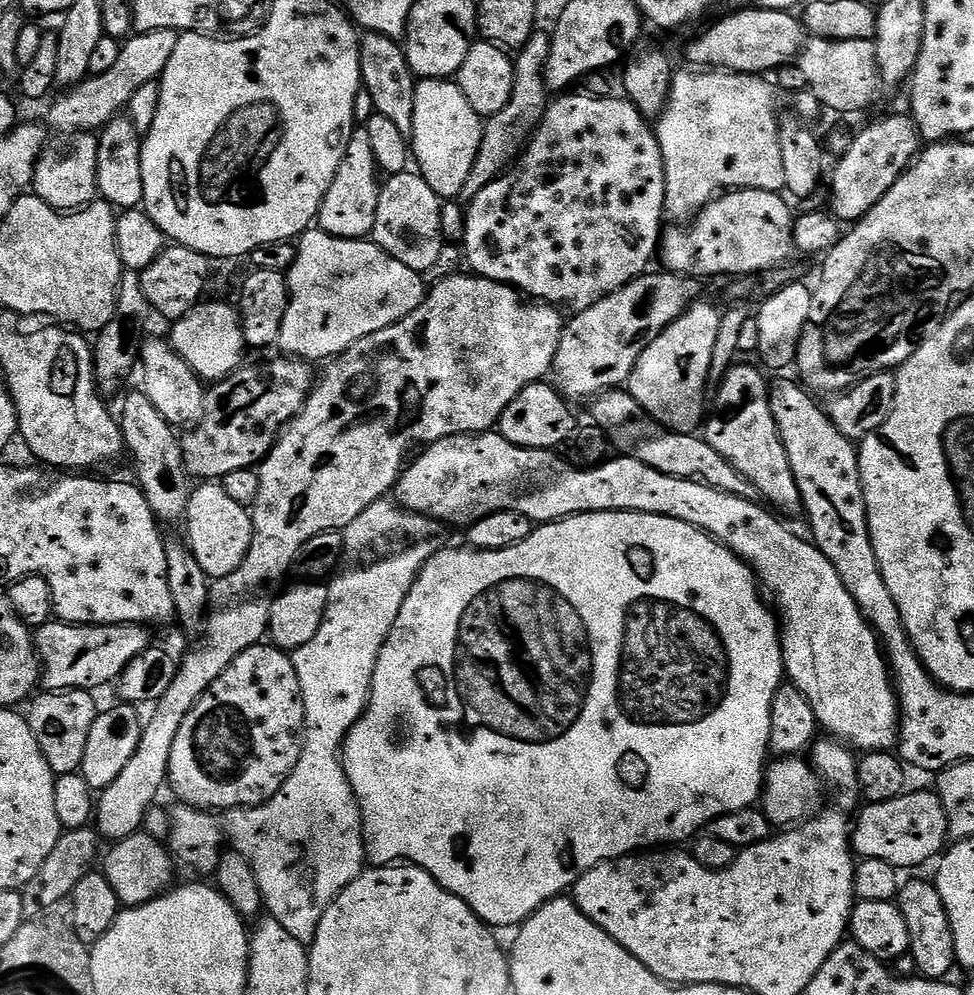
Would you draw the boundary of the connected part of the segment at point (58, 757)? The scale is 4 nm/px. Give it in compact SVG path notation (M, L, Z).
M83 688L62 692L45 691L43 695L37 695L31 701L32 709L26 712L30 730L34 730L34 738L38 738L38 746L52 772L57 776L79 773L82 754L86 754L86 738L90 738L90 726L94 726L98 715L96 700L92 697L95 695Z

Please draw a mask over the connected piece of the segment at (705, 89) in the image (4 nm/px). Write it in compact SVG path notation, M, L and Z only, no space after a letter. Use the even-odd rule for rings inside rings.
M688 71L673 75L668 105L654 124L664 159L667 215L676 222L691 221L717 196L742 188L783 193L781 117L776 116L773 85L756 74Z

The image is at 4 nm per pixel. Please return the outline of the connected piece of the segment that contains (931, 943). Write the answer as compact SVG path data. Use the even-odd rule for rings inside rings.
M924 880L905 881L900 888L896 903L906 918L907 930L910 931L909 957L913 960L917 972L923 979L945 979L951 968L955 967L956 951L954 950L953 934L949 930L949 918L945 904L938 894L935 883Z

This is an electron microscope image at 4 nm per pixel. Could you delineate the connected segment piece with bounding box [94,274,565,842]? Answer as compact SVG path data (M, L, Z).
M475 274L467 275L448 276L445 280L438 281L433 288L431 285L427 289L424 301L410 315L402 318L386 330L378 330L378 334L354 342L354 346L350 346L343 354L335 357L325 367L329 368L321 376L319 373L318 379L312 385L312 392L308 395L308 401L304 403L302 410L281 431L276 445L260 461L258 465L260 473L258 498L250 506L252 514L250 550L246 554L242 566L238 566L238 570L234 570L234 574L226 574L220 580L211 581L208 589L208 614L202 635L199 637L199 639L201 638L200 645L190 649L185 654L184 661L182 659L179 661L174 682L170 682L170 690L166 690L166 694L157 700L151 709L151 712L153 711L152 717L149 720L147 717L146 723L143 725L138 750L134 754L134 758L130 758L130 762L126 762L126 770L122 770L122 774L118 774L118 778L114 778L114 782L109 788L103 789L99 793L94 804L94 828L103 839L105 836L108 842L119 842L125 840L127 836L136 835L145 827L145 817L153 805L157 803L155 800L156 795L160 792L160 787L165 787L168 767L170 766L170 750L174 750L174 738L178 738L180 723L186 718L186 714L190 714L190 710L202 698L204 691L219 678L222 670L226 670L226 666L230 666L230 662L234 662L234 658L238 658L238 654L242 654L247 648L252 648L265 639L272 601L276 599L278 589L285 583L285 581L283 582L284 575L289 575L292 572L292 563L296 561L298 550L302 550L302 546L306 546L306 542L310 542L310 538L318 538L318 534L341 531L350 522L354 522L354 518L358 518L358 514L362 514L362 510L366 510L366 506L370 506L375 500L385 499L395 489L396 482L400 479L400 474L404 471L406 461L409 459L408 451L415 444L427 446L451 436L479 434L495 429L500 423L500 416L506 410L506 406L510 406L510 402L514 402L514 398L518 398L518 394L522 394L522 390L526 390L526 386L541 383L551 373L554 354L558 350L558 342L560 341L560 332L565 325L565 321L560 320L559 314L561 315L561 313L555 307L543 302L525 302L515 289L503 284L498 284L493 280L485 280Z

